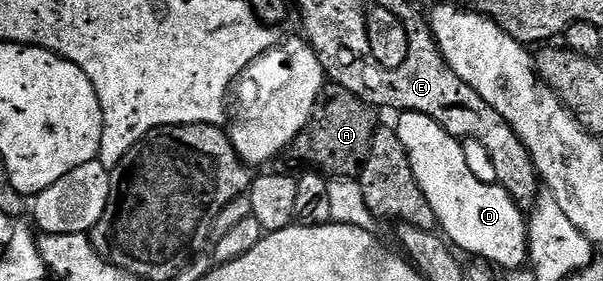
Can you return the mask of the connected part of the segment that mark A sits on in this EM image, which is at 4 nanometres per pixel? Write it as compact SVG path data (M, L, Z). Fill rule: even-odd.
M326 84L315 103L307 127L292 138L288 146L288 168L297 169L293 171L312 171L330 179L356 178L365 166L365 160L371 151L371 139L379 128L377 116L379 113L374 106L351 95L351 91L347 91L342 85Z

